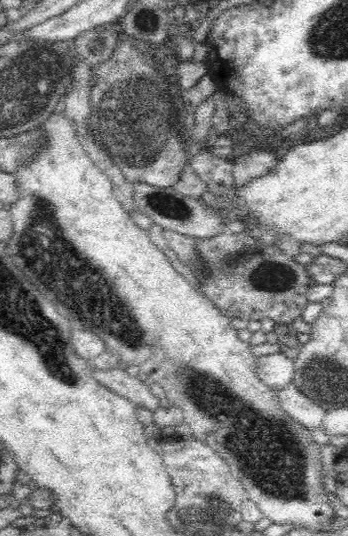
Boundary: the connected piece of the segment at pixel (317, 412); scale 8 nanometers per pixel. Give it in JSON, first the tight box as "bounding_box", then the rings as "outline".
{"bounding_box":[277,383,327,430],"outline":[[[290,383],[286,388],[277,391],[282,411],[306,429],[318,430],[327,411],[302,394]]]}

